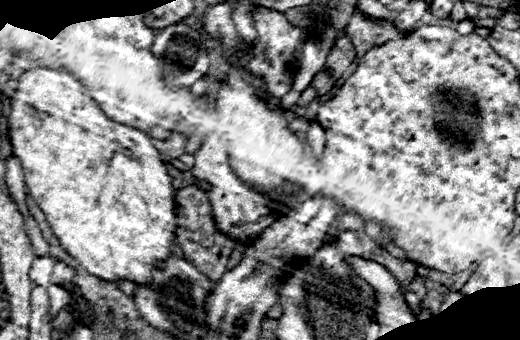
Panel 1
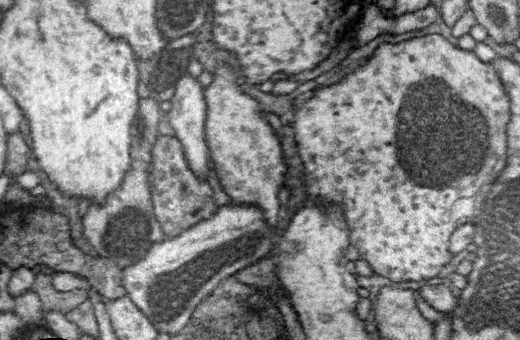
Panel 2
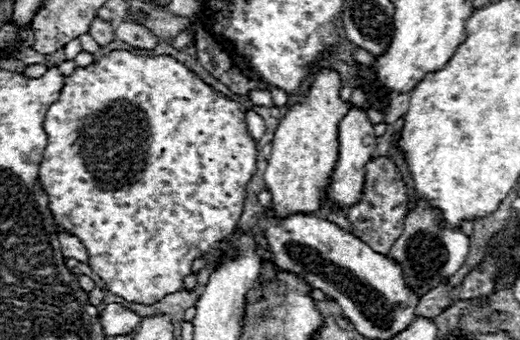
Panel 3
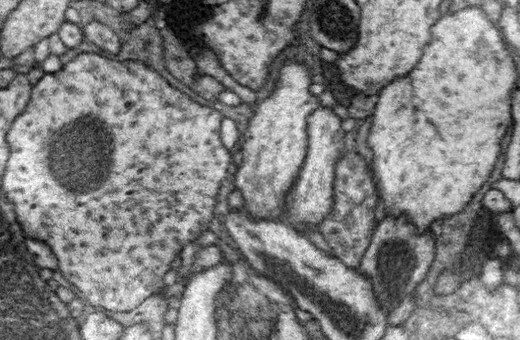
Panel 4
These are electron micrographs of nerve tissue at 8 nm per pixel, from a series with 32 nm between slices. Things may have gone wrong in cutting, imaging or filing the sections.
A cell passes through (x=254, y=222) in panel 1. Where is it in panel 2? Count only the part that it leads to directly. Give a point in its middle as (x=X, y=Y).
(x=186, y=115)

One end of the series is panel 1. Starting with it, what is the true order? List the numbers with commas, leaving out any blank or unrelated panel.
1, 4, 3, 2

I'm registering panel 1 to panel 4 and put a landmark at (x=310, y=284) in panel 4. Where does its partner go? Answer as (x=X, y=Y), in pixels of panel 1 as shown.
(x=263, y=283)

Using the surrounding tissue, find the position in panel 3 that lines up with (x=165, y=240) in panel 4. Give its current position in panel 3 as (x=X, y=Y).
(x=194, y=238)

